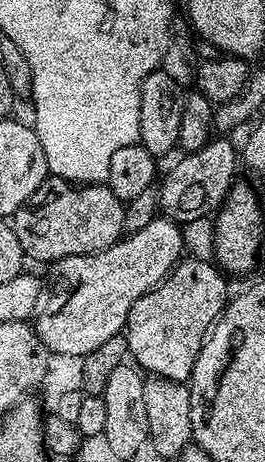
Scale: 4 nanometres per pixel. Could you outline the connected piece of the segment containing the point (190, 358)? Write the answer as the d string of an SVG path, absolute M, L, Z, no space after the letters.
M182 258L155 290L131 305L123 334L132 362L142 372L176 383L185 383L193 372L202 345L231 298L221 268L209 263L205 259Z

